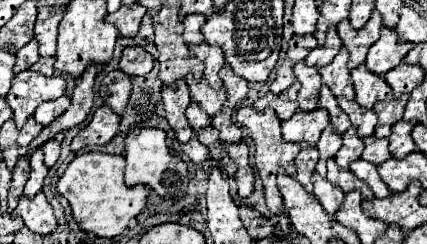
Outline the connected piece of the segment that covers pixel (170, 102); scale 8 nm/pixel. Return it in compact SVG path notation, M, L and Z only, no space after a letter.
M180 79L174 87L162 87L162 103L164 103L164 109L166 109L166 119L170 123L170 127L176 131L176 137L178 141L186 143L194 131L192 127L188 125L186 121L186 107L190 105L190 91L188 91L188 85Z

